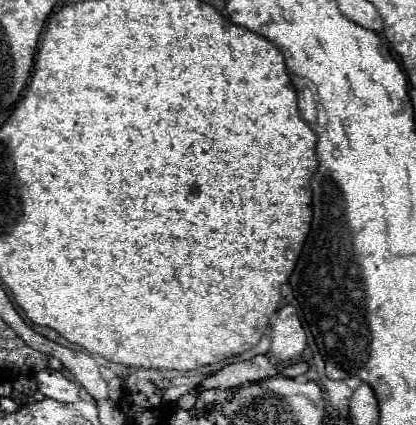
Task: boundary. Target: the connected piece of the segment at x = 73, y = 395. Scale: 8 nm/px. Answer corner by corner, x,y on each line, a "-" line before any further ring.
44,369
36,375
38,391
42,391
46,397
62,401
62,403
76,403
80,399
80,385
76,381
70,381
64,373

